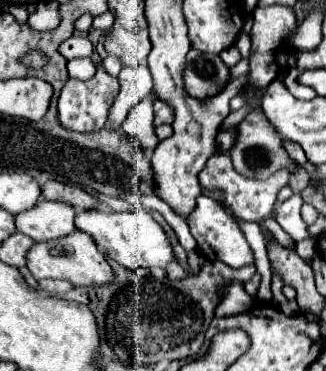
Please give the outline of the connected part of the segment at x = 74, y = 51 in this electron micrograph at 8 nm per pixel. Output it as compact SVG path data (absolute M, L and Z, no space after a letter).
M72 35L68 41L64 41L60 45L60 53L70 61L70 59L76 59L76 57L92 57L92 43L86 39L86 37L76 37Z

